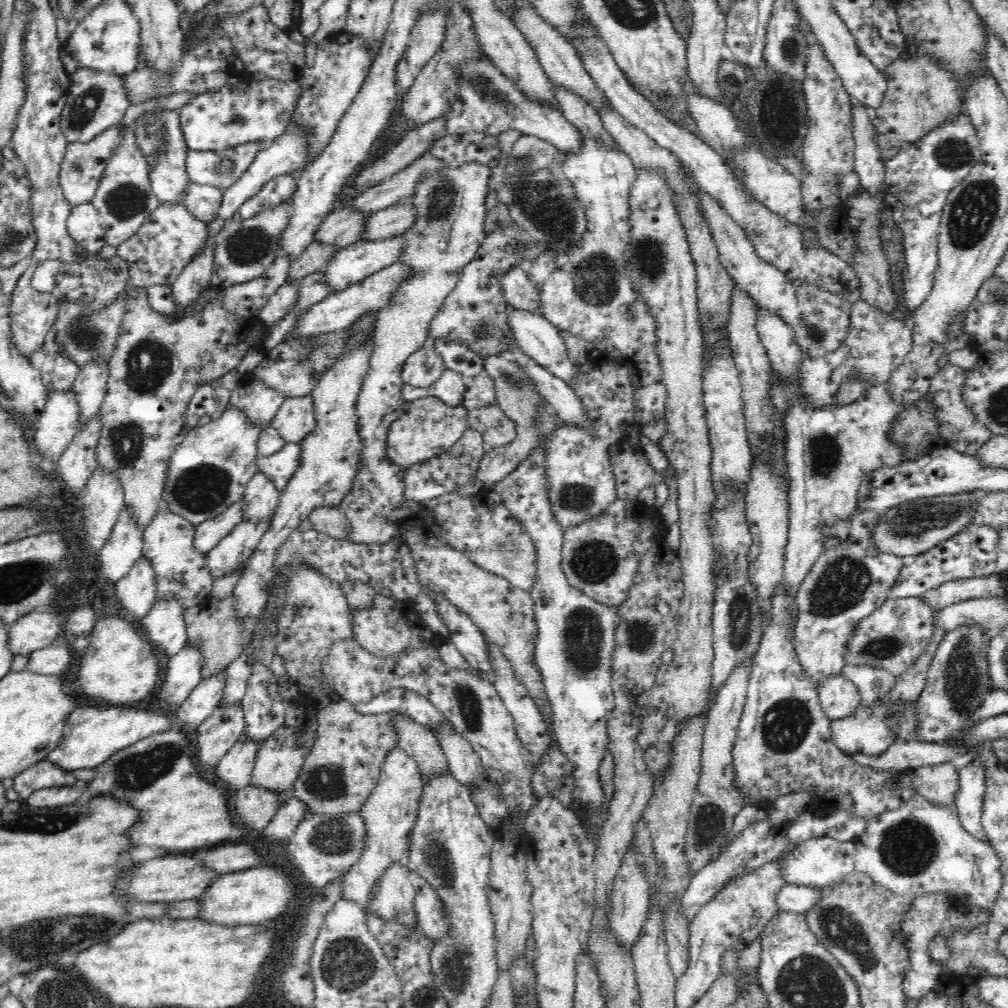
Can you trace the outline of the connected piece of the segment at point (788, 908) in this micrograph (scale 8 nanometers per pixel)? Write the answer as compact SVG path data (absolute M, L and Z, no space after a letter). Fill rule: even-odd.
M784 885L775 901L780 911L808 914L809 910L820 900L820 890L816 887Z

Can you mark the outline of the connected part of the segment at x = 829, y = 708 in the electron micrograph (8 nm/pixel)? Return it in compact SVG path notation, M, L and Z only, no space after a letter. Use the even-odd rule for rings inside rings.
M841 673L824 679L818 694L824 714L832 721L854 714L861 705L858 688Z

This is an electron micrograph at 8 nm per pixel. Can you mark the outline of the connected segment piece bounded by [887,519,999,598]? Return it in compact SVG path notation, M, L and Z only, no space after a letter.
M976 519L971 526L962 529L945 541L939 542L932 549L917 554L915 559L899 570L895 583L890 587L887 598L920 597L927 590L936 588L951 580L963 578L982 578L997 572L998 558L997 540L999 532L984 523L982 519Z

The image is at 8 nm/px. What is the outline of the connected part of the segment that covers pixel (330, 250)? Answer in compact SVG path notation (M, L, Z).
M323 242L310 243L304 252L295 261L292 261L285 283L300 281L310 274L323 272L330 257L340 249L337 246L323 244Z

